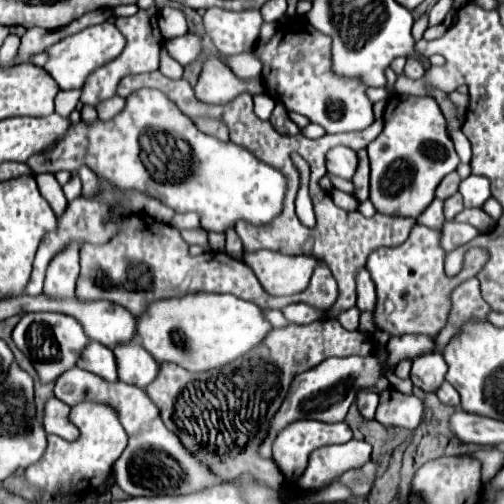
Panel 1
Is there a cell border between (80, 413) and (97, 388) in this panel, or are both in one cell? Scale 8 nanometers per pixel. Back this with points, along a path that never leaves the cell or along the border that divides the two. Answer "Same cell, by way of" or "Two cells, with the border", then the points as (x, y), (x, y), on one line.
Two cells, with the border (70, 407), (85, 400), (92, 400), (109, 403), (113, 405), (115, 410), (118, 410), (121, 424), (128, 436), (128, 446), (113, 466), (111, 482)

